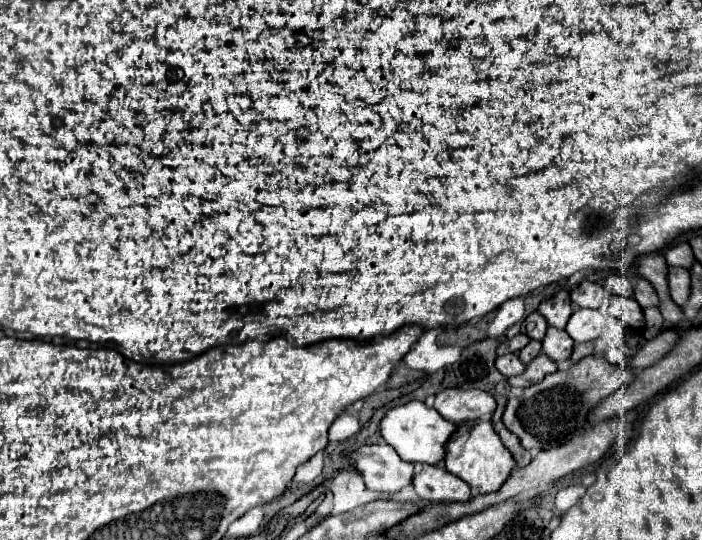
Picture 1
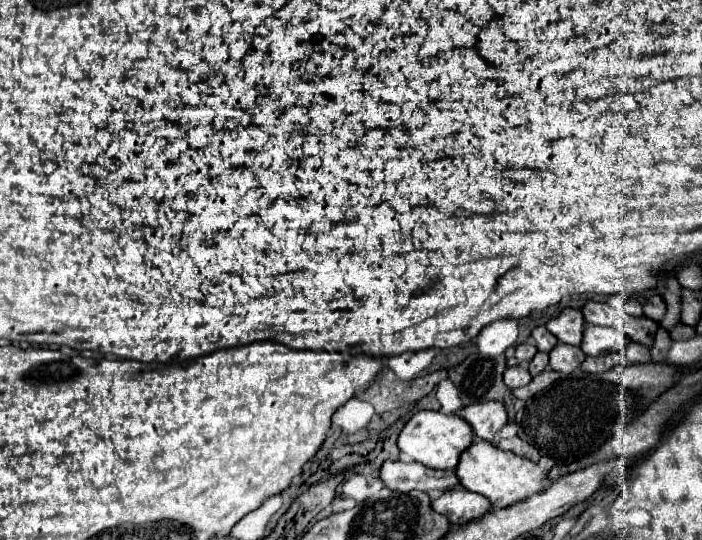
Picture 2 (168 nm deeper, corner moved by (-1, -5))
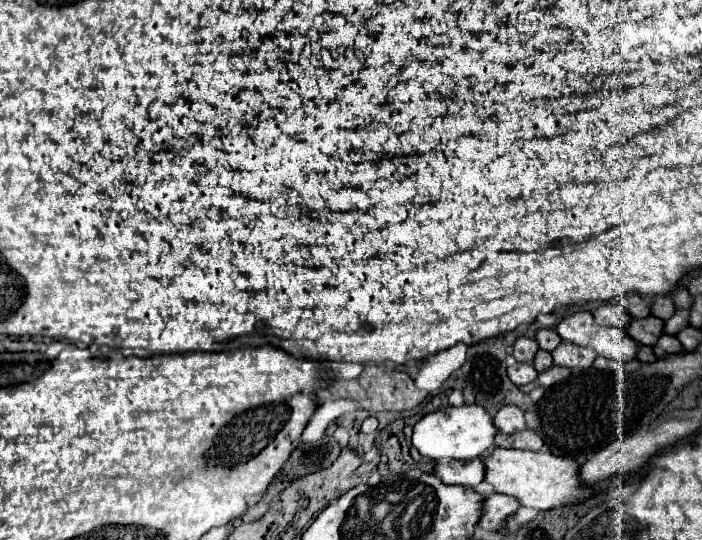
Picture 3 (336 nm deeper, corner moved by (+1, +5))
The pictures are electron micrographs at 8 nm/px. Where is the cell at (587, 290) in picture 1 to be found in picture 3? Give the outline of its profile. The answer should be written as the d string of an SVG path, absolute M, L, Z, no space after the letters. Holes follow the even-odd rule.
M605 304L593 312L595 322L599 326L613 326L613 328L627 328L631 324L631 316L619 304Z

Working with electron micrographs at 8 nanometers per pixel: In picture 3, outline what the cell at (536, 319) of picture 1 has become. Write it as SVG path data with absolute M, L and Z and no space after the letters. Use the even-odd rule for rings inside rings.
M543 328L537 332L537 342L541 346L541 350L547 350L547 352L553 352L559 344L561 344L561 338L555 330L551 328Z

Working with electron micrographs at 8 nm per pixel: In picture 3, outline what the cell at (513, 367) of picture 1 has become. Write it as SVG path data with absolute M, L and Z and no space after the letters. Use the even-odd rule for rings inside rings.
M517 362L513 366L507 368L507 374L511 378L513 384L521 386L521 384L529 384L537 378L537 370L533 368L533 364L527 364L527 362Z

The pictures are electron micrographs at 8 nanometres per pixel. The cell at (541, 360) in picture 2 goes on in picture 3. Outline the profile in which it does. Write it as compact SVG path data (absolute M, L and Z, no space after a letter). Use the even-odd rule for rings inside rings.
M539 350L537 356L535 356L535 360L533 360L533 366L535 366L537 372L545 372L545 370L549 370L549 368L553 366L553 358L551 358L551 354L545 352L545 350Z

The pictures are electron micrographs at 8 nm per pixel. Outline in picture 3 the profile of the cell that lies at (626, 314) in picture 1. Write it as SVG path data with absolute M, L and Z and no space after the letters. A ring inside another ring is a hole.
M649 316L649 318L643 318L643 320L633 320L625 332L633 340L637 340L639 344L653 348L657 344L659 336L663 334L663 320L659 320L655 316Z

